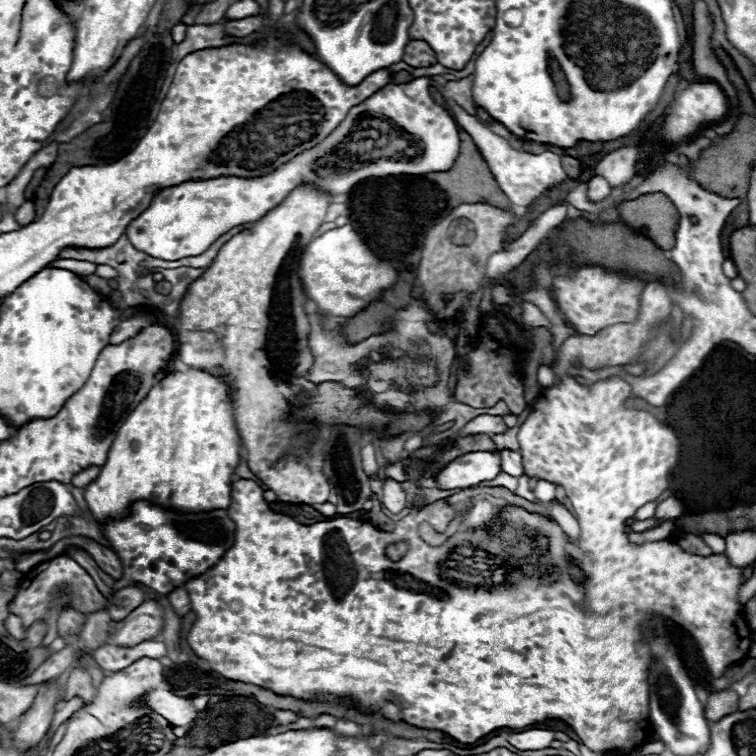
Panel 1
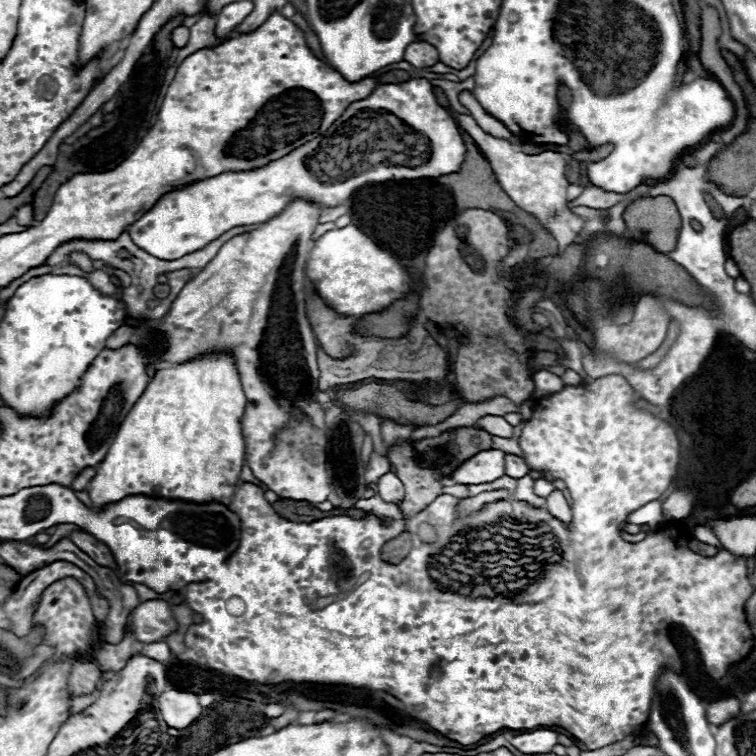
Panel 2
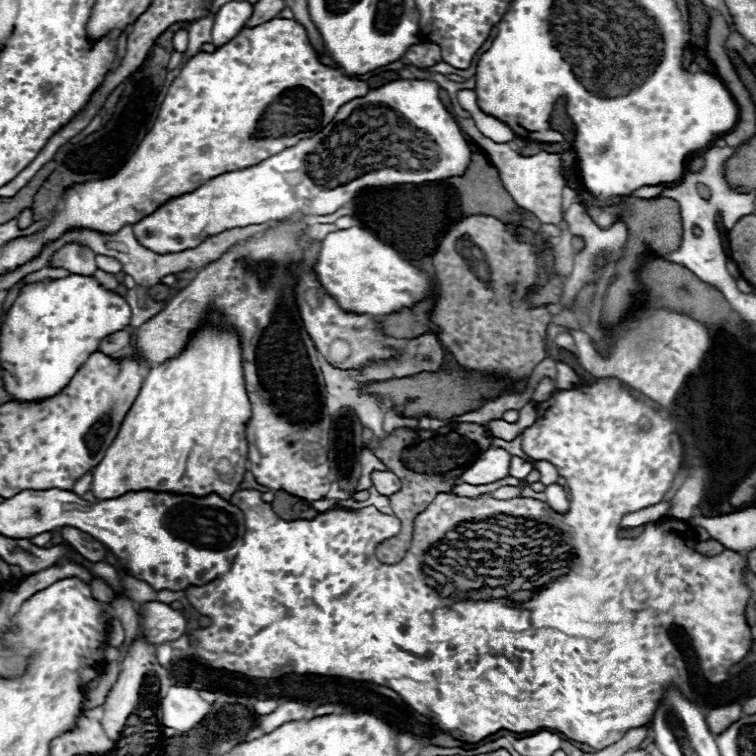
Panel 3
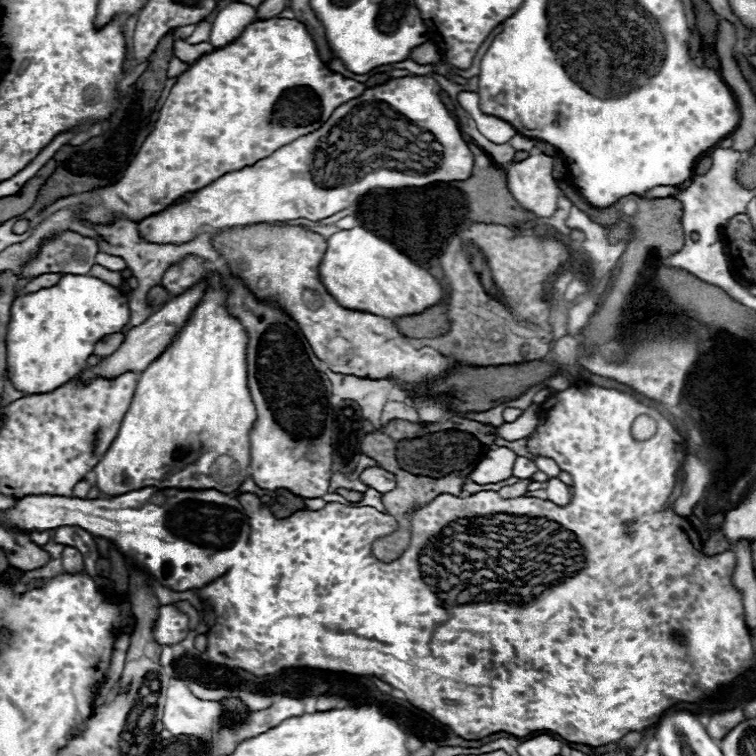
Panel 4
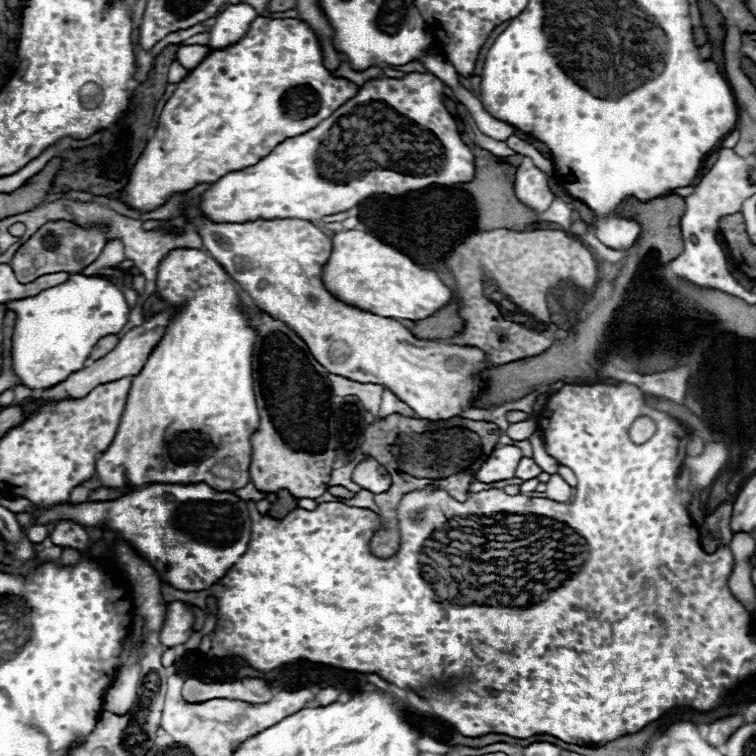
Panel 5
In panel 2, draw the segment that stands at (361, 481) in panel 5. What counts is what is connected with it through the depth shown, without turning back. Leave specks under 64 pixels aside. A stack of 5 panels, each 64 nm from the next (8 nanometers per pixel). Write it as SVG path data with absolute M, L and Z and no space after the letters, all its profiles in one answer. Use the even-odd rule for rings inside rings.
M388 472L388 474L380 476L378 482L376 482L376 486L378 486L378 494L386 502L394 502L396 504L404 496L404 484L398 480L398 476L394 472Z

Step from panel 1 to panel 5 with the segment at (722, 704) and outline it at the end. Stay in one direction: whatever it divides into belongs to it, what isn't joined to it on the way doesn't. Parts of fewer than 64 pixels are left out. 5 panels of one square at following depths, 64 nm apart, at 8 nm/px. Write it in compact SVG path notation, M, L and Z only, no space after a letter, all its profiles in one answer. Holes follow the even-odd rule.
M740 714L718 720L714 724L710 724L710 732L708 732L708 744L714 748L720 748L722 744L728 742L728 738L744 724L744 718Z

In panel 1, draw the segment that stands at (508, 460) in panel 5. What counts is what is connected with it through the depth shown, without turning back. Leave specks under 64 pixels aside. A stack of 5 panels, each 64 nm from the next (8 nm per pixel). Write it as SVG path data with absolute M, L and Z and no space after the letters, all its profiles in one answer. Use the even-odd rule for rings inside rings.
M478 451L464 454L450 462L436 476L438 488L468 488L494 480L502 472L500 452Z

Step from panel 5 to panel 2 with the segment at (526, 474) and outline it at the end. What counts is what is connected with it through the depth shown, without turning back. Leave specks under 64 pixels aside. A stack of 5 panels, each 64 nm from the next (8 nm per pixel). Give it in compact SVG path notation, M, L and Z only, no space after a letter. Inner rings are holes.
M508 454L506 456L506 474L512 476L512 478L522 478L522 476L530 474L530 468L524 462L524 458L514 456L514 454Z

